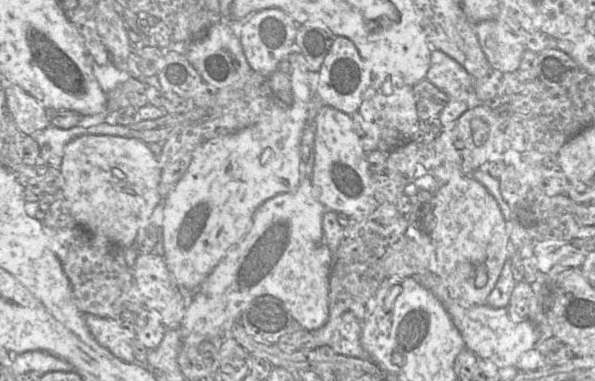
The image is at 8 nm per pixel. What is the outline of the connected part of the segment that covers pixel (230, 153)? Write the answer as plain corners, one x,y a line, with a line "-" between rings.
289,53
293,101
290,105
274,103
260,119
235,133
203,141
191,162
163,203
163,258
179,287
195,291
227,252
250,230
253,216
266,200
296,190
301,181
301,138
306,127
309,103
317,87
317,74
308,68
302,53

